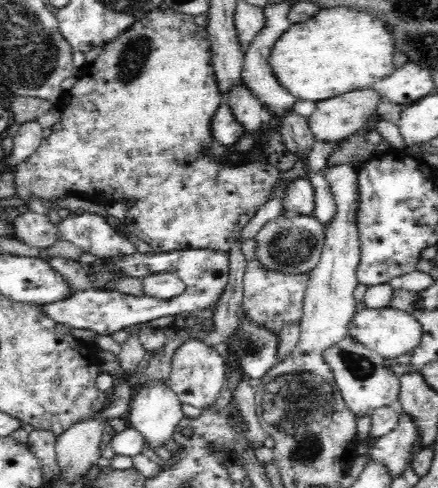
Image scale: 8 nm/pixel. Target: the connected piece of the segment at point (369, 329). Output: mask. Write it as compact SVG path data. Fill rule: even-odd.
M365 307L355 312L349 323L346 324L346 331L349 337L361 345L377 352L387 361L401 357L404 353L412 353L421 339L421 323L413 317L411 312L395 310L395 308L369 308Z

